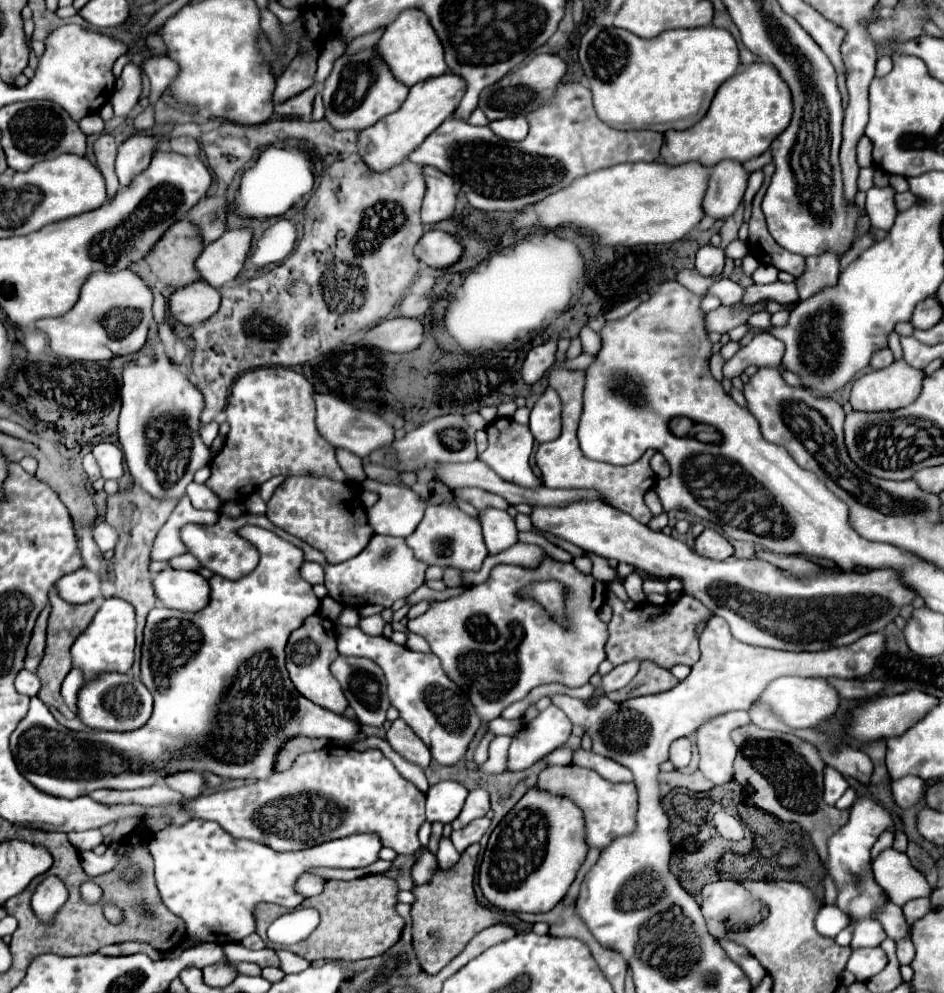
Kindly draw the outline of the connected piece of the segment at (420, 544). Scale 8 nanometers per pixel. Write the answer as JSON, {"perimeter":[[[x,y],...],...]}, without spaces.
{"perimeter":[[[429,506],[425,510],[423,520],[419,522],[417,530],[405,538],[407,546],[413,548],[417,560],[435,566],[453,566],[459,570],[479,570],[485,556],[489,554],[481,536],[481,524],[475,518],[469,518],[455,506]]]}

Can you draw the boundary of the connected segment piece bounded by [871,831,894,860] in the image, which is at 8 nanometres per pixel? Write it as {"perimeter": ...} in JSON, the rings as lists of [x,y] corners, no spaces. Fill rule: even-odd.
{"perimeter":[[[885,831],[882,833],[871,850],[871,857],[872,860],[875,858],[885,849],[892,847],[894,841],[894,834],[892,831]]]}

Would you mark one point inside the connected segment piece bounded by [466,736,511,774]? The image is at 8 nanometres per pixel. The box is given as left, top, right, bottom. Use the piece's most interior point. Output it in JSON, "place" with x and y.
{"place":[497,763]}

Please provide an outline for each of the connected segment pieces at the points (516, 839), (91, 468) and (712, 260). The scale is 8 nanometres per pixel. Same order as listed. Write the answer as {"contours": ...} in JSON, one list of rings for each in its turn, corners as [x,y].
{"contours":[[[[531,788],[515,806],[513,810],[497,824],[497,828],[489,836],[487,850],[483,854],[483,860],[479,864],[479,888],[483,892],[483,898],[509,914],[519,912],[549,912],[557,900],[561,900],[575,880],[575,874],[579,866],[585,860],[587,844],[583,842],[583,814],[581,810],[567,798],[553,796],[549,792],[541,792],[537,788]]],[[[87,454],[87,456],[83,458],[83,470],[85,470],[85,474],[87,474],[89,482],[95,482],[95,480],[99,478],[99,468],[97,468],[95,458],[93,458],[91,454]]],[[[705,244],[697,252],[695,270],[701,276],[719,276],[721,270],[723,270],[723,262],[725,262],[725,252],[721,248]]]]}

